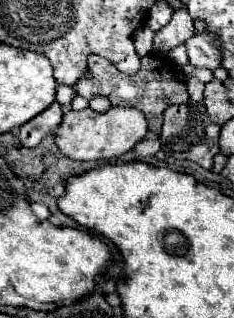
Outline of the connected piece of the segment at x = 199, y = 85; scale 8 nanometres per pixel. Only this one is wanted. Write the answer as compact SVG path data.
M189 78L187 80L187 92L189 92L189 98L191 102L203 102L203 90L205 90L205 84L197 78Z

